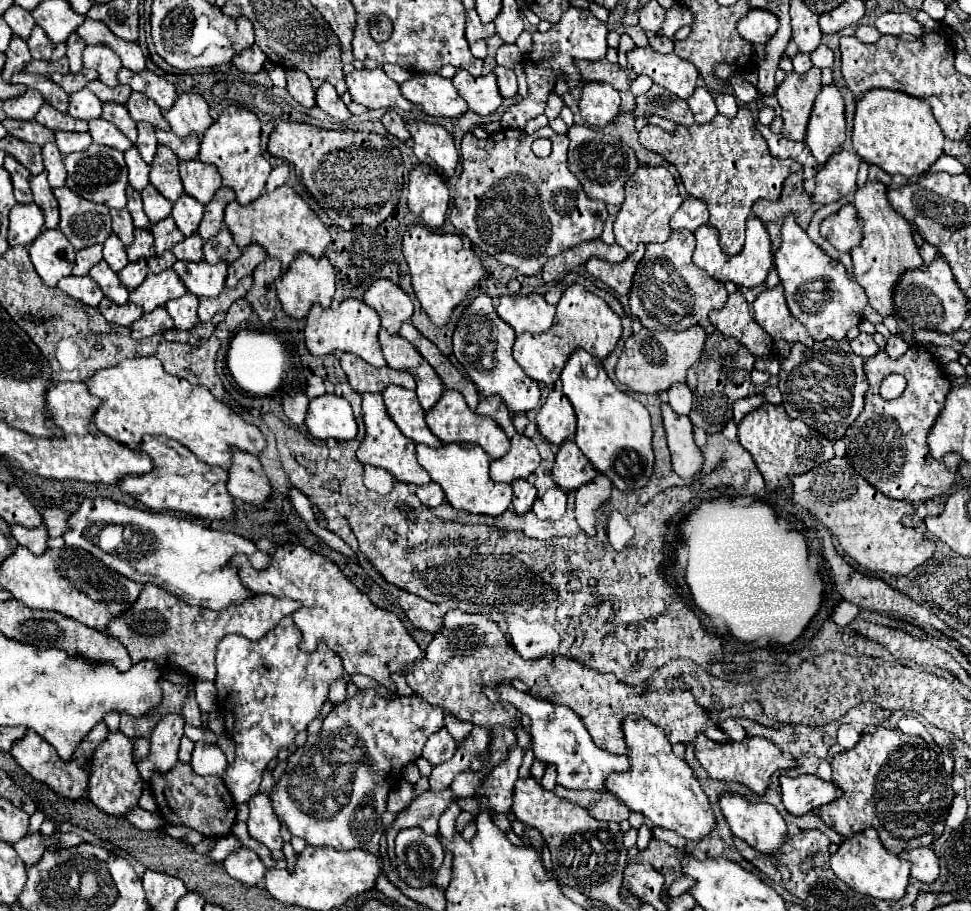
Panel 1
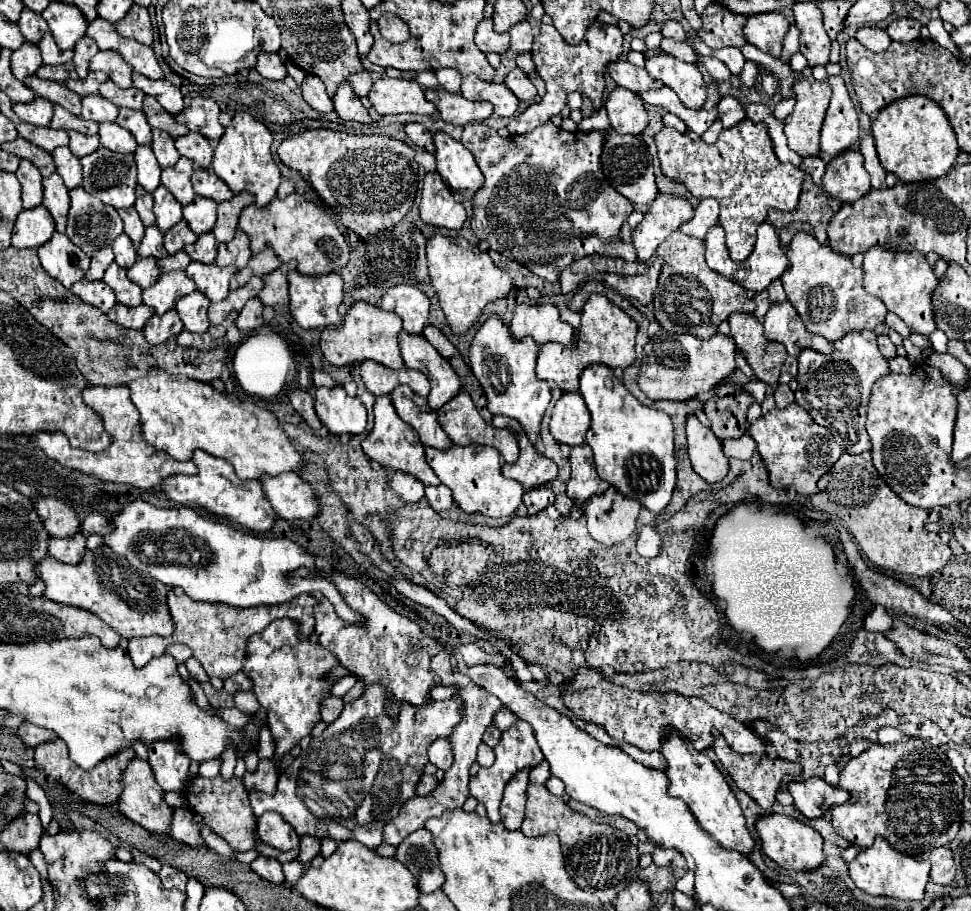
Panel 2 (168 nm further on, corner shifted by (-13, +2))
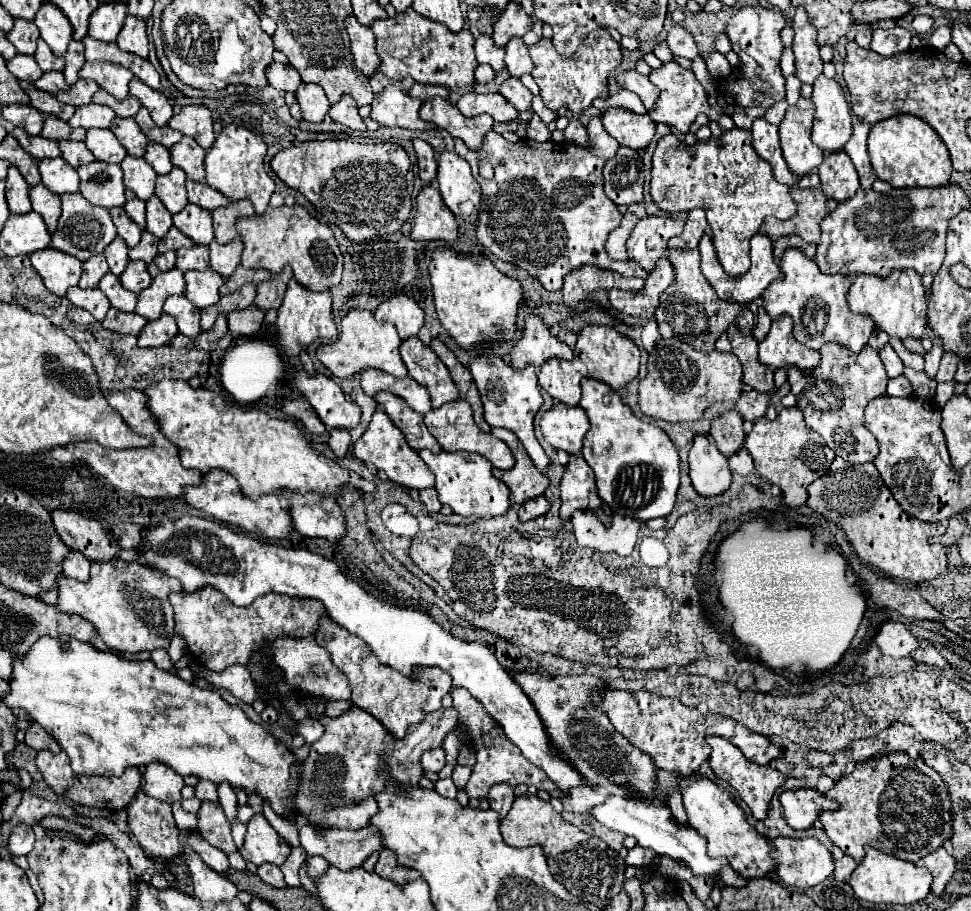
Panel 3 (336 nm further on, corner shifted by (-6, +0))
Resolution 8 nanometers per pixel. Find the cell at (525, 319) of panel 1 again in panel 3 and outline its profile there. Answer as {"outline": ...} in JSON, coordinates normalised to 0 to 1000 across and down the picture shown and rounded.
{"outline":[[[545,345],[541,349],[539,369],[526,382],[526,400],[530,404],[541,404],[543,400],[557,402],[561,395],[570,391],[586,395],[590,393],[590,384],[567,367],[565,358],[559,353],[557,347]]]}

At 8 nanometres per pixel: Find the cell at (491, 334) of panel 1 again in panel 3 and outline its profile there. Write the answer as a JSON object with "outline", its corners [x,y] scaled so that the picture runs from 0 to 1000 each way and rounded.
{"outline":[[[493,389],[483,397],[483,406],[485,406],[485,413],[487,413],[491,426],[493,426],[502,465],[516,468],[516,470],[522,470],[522,472],[530,474],[532,481],[537,483],[537,487],[541,490],[545,503],[549,505],[549,509],[557,518],[561,518],[561,514],[565,509],[565,503],[559,496],[559,492],[553,485],[551,474],[549,474],[549,459],[559,443],[557,428],[555,428],[555,422],[553,422],[553,404],[551,402],[541,402],[539,406],[532,406],[526,400],[518,397],[514,391]]]}

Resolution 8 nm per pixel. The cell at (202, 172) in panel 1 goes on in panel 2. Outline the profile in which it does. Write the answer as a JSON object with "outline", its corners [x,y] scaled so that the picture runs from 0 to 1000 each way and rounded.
{"outline":[[[204,184],[198,191],[198,202],[200,202],[200,211],[204,215],[216,217],[220,222],[231,222],[231,220],[239,220],[241,211],[214,184]]]}

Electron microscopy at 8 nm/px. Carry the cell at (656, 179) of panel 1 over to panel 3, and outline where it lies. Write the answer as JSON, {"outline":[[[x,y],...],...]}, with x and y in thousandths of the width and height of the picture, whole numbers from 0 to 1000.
{"outline":[[[660,239],[646,263],[648,283],[654,285],[666,299],[670,299],[670,294],[675,294],[675,288],[683,281],[687,266],[703,255],[703,246],[705,244],[701,239]]]}

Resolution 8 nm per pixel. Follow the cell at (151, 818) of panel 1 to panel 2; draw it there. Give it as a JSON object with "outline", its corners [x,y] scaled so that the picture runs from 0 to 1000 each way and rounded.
{"outline":[[[179,889],[179,902],[177,902],[177,918],[183,924],[189,924],[194,929],[212,929],[212,924],[206,918],[208,907],[204,902],[200,902],[200,896],[196,889]]]}

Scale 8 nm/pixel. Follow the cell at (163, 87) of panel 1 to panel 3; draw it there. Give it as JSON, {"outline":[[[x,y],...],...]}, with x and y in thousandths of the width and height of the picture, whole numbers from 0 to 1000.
{"outline":[[[137,86],[135,92],[133,92],[133,103],[137,103],[139,108],[145,110],[145,114],[149,119],[153,119],[156,123],[156,130],[162,138],[170,138],[174,134],[174,130],[178,127],[178,116],[174,114],[172,105],[164,99],[158,99],[153,97],[151,92],[147,92],[145,88]]]}

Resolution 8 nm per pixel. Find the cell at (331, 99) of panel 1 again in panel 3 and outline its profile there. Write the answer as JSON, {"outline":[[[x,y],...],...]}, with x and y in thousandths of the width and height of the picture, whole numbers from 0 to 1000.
{"outline":[[[353,103],[351,110],[339,119],[339,127],[343,134],[349,134],[361,143],[372,143],[372,145],[378,143],[374,130],[368,123],[368,114],[359,103]]]}

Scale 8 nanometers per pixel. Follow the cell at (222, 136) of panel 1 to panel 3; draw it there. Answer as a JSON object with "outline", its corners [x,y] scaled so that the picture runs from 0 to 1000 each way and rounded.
{"outline":[[[234,136],[226,145],[226,149],[221,151],[219,160],[215,162],[215,167],[211,171],[213,200],[221,209],[230,211],[236,220],[248,220],[248,217],[258,220],[261,226],[263,226],[263,235],[271,235],[275,231],[277,217],[283,209],[281,195],[273,189],[273,180],[271,180],[273,167],[275,167],[275,160],[273,160],[269,149],[261,147],[252,138]]]}

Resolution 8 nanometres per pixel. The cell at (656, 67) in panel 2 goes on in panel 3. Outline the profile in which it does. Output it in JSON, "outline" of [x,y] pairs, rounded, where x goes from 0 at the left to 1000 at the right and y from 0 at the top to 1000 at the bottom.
{"outline":[[[687,68],[677,77],[670,77],[668,88],[681,99],[681,105],[677,110],[677,119],[673,123],[668,123],[668,127],[673,130],[673,134],[683,134],[703,147],[710,145],[710,138],[716,134],[718,125],[722,123],[730,123],[728,116],[728,101],[724,99],[724,94],[718,90],[716,81],[695,68]]]}

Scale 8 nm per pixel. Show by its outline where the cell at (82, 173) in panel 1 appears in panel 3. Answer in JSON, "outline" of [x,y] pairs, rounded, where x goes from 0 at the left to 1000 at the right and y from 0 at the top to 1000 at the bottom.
{"outline":[[[96,176],[79,184],[83,193],[81,211],[98,226],[116,228],[129,224],[129,202],[123,180]]]}

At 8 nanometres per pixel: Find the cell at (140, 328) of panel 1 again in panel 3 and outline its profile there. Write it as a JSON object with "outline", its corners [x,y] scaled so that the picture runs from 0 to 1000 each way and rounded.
{"outline":[[[166,345],[166,349],[151,353],[151,358],[143,367],[143,378],[149,382],[174,378],[176,371],[182,367],[182,356],[174,345]]]}

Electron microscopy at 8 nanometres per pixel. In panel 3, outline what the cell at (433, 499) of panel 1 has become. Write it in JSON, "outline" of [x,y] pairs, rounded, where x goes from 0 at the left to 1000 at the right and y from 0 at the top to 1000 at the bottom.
{"outline":[[[436,536],[436,538],[432,540],[432,544],[434,544],[434,551],[440,555],[442,564],[454,560],[454,551],[452,551],[452,547],[450,547],[450,538],[448,538],[448,536]]]}

